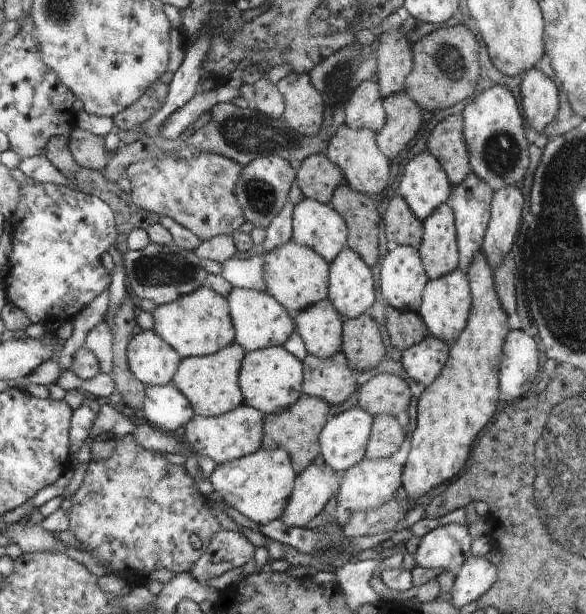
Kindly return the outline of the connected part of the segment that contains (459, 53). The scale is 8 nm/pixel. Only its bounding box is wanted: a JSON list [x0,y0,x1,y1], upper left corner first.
[405,23,479,113]

